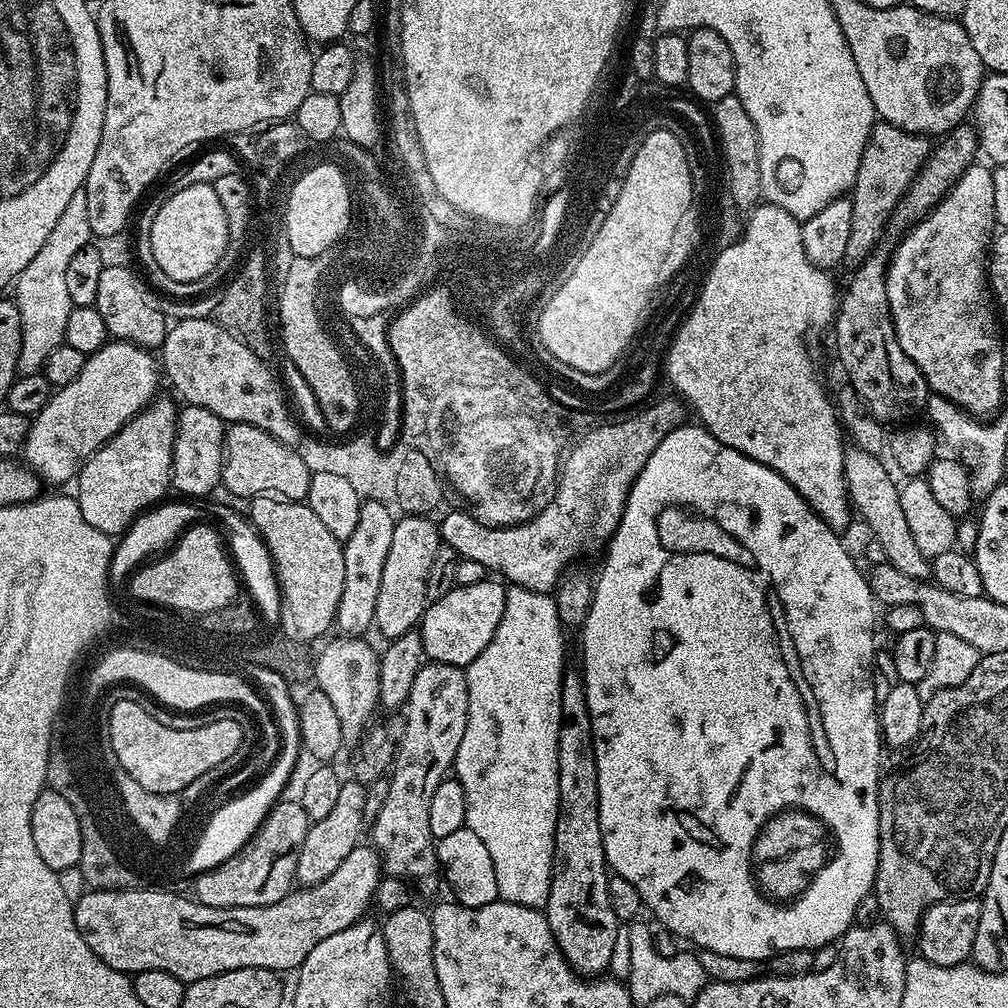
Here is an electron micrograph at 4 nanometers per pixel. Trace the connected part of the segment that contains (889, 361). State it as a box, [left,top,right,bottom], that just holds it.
[834,250,930,422]

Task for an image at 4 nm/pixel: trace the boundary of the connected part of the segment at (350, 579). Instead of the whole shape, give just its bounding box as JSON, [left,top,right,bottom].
[335,499,397,637]

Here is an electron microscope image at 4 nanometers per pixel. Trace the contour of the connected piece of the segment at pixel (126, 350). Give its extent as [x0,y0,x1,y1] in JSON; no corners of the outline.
[22,342,162,484]

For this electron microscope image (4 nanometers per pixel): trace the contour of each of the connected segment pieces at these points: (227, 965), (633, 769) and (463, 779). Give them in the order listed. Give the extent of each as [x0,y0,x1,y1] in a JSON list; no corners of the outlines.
[[74,846,382,982],[584,426,880,953],[454,587,566,909]]

